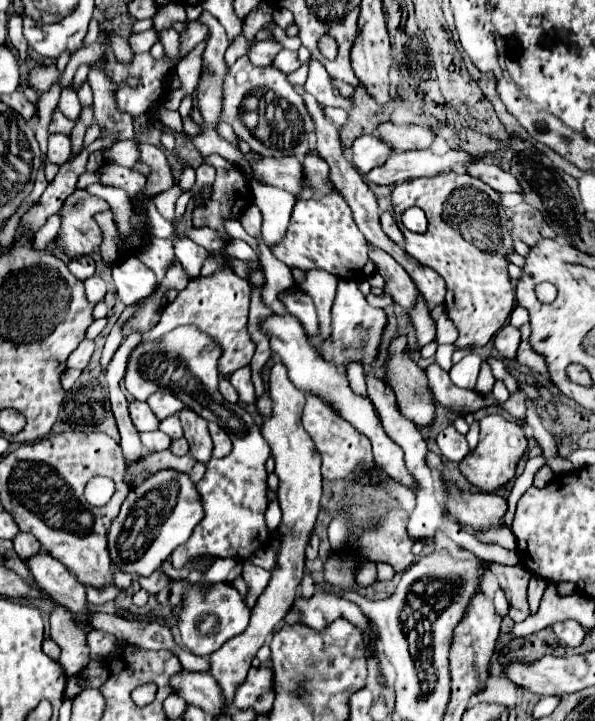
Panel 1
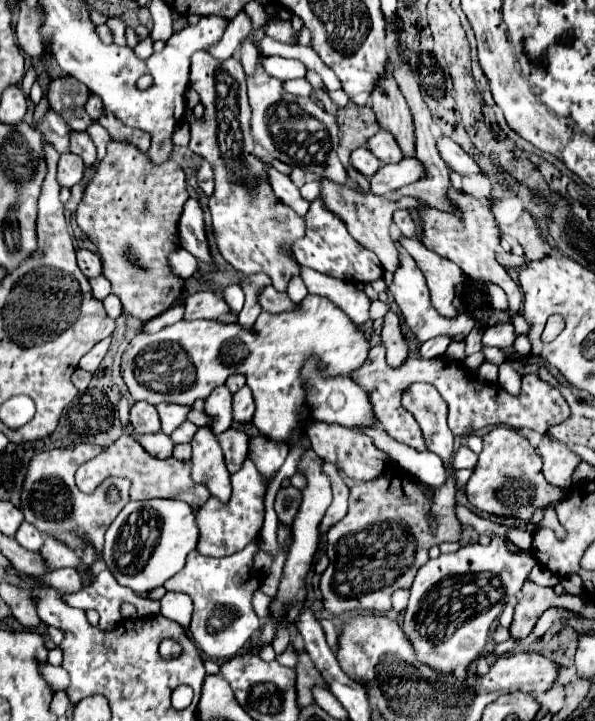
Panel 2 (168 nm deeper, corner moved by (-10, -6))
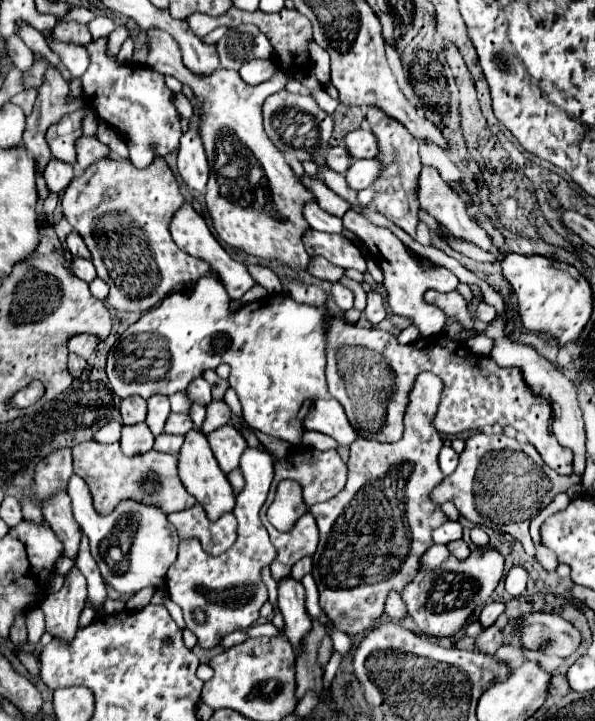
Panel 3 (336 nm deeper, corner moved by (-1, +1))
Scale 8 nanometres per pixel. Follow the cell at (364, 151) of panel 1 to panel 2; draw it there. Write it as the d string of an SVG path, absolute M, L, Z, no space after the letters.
M364 146L358 148L358 150L354 150L354 152L350 154L350 164L352 164L360 174L364 174L366 178L370 178L370 176L380 168L378 158L374 158L374 156L370 154L370 150L366 150Z

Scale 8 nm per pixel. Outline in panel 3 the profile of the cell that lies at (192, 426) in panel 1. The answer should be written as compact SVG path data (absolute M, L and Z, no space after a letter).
M191 429L187 435L185 435L185 443L181 447L181 453L179 453L179 477L185 485L185 489L197 497L197 501L203 505L207 517L211 521L219 519L223 513L231 511L235 507L235 495L233 495L233 489L225 477L225 473L221 471L221 467L217 467L217 461L211 453L211 447L207 443L207 437L199 431L199 429Z

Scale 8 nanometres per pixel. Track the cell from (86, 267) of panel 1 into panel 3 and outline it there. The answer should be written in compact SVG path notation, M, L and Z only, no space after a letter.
M71 231L65 239L65 247L75 255L75 257L83 257L83 259L91 259L89 249L85 247L85 241L81 239L81 235L77 235L77 231Z

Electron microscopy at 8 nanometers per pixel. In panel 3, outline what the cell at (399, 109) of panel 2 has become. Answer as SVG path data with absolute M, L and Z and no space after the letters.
M371 107L367 111L367 121L371 125L373 135L379 141L377 159L383 163L383 173L373 183L373 189L377 191L373 207L381 215L385 215L389 221L393 221L397 227L407 231L411 237L415 237L415 227L419 223L419 219L417 219L419 201L417 201L417 195L415 195L417 177L419 177L419 171L421 171L419 143L409 131L405 131L405 127L401 123L397 123L397 119L389 119L389 115L385 115L383 111L377 111L375 107Z

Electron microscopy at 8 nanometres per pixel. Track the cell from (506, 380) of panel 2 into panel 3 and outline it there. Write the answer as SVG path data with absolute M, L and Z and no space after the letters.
M473 335L473 337L467 339L465 345L469 347L471 353L481 355L481 357L489 357L491 355L491 349L493 349L493 339L489 339L485 335Z

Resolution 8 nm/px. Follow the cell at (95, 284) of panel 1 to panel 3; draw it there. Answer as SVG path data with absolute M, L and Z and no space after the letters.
M73 259L73 273L75 273L79 279L87 281L87 283L91 283L91 281L97 277L95 267L93 267L93 263L91 263L89 259Z

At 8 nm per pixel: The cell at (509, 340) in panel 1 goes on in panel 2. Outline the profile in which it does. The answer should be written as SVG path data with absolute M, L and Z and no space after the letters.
M498 322L494 326L488 326L482 336L484 346L496 346L496 348L510 348L514 344L516 330L510 326L510 322Z

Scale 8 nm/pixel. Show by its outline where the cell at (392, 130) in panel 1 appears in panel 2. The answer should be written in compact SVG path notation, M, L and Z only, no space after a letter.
M380 130L378 134L374 134L368 142L366 148L382 162L382 164L394 164L398 160L402 160L402 152L398 150L398 144L394 142L392 134L384 134L384 130Z

